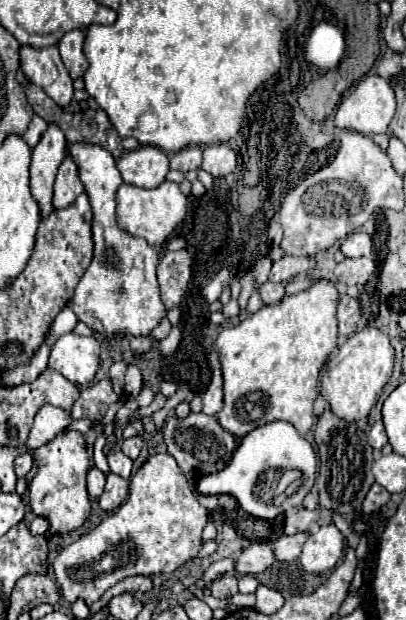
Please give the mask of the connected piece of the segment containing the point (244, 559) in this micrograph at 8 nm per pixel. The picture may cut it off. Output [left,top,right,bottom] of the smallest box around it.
[236,542,276,574]

